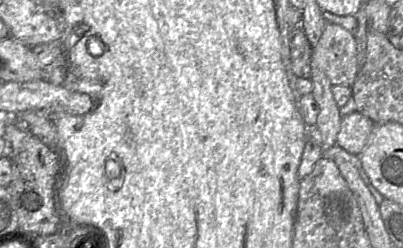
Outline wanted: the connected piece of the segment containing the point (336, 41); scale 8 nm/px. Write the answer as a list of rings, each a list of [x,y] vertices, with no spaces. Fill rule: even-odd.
[[[327,22],[311,52],[311,68],[323,72],[332,85],[351,87],[360,71],[354,35]]]

